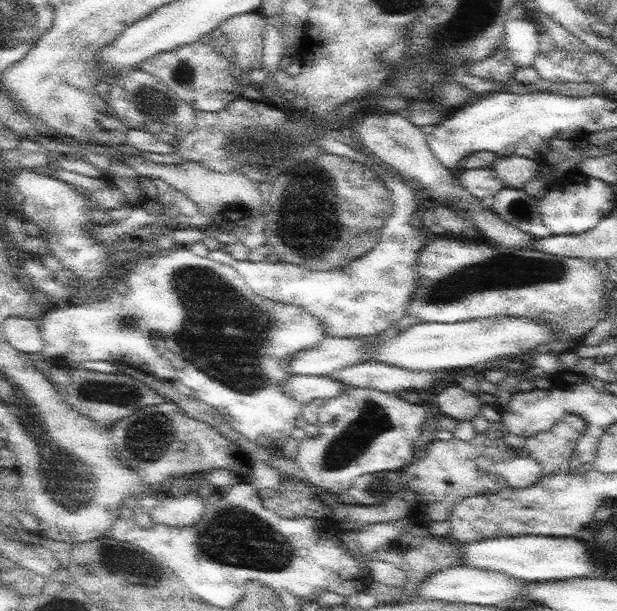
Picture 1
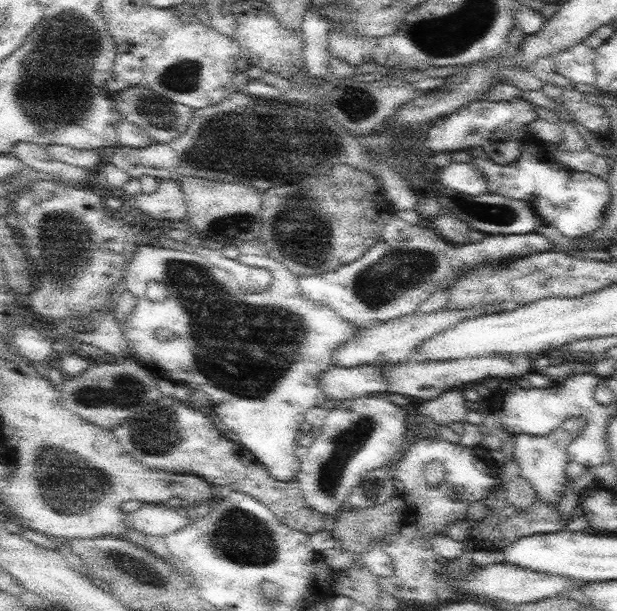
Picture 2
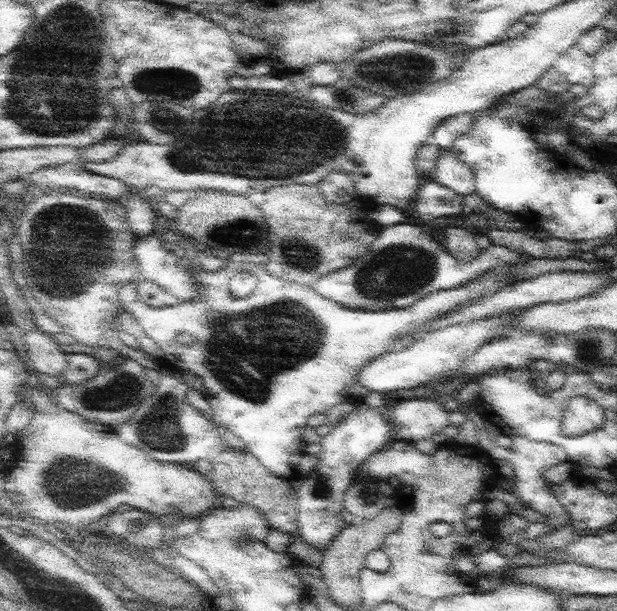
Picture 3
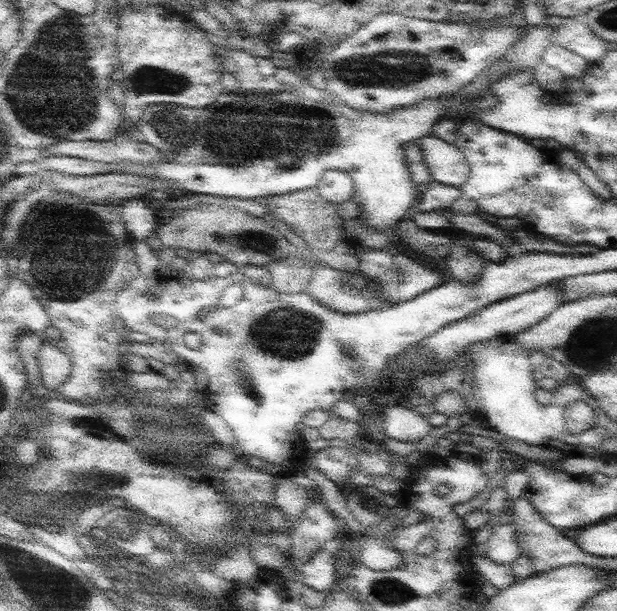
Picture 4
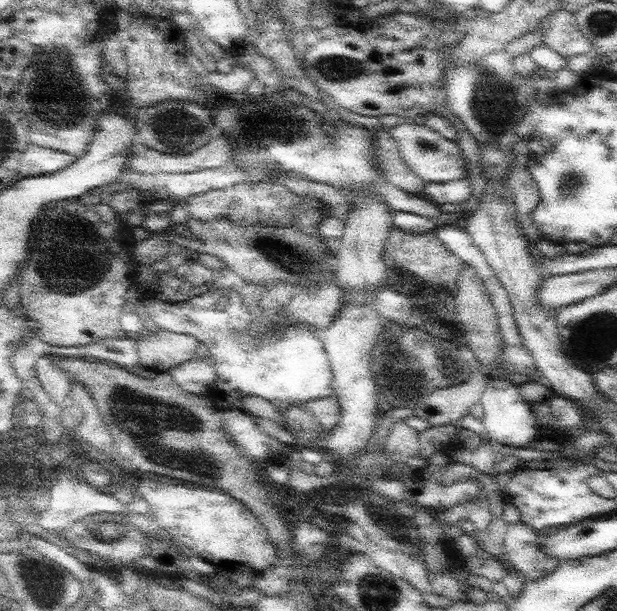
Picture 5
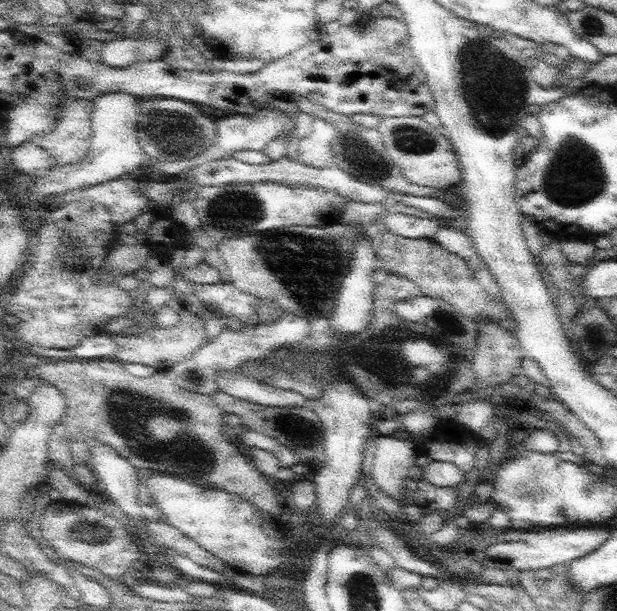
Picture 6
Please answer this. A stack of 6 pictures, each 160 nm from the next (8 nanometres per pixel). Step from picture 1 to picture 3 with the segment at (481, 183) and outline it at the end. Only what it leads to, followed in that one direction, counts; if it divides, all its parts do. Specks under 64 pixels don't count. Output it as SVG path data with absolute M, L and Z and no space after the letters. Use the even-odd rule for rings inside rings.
M451 149L441 150L432 180L462 196L476 192L474 169L460 157L456 157Z

